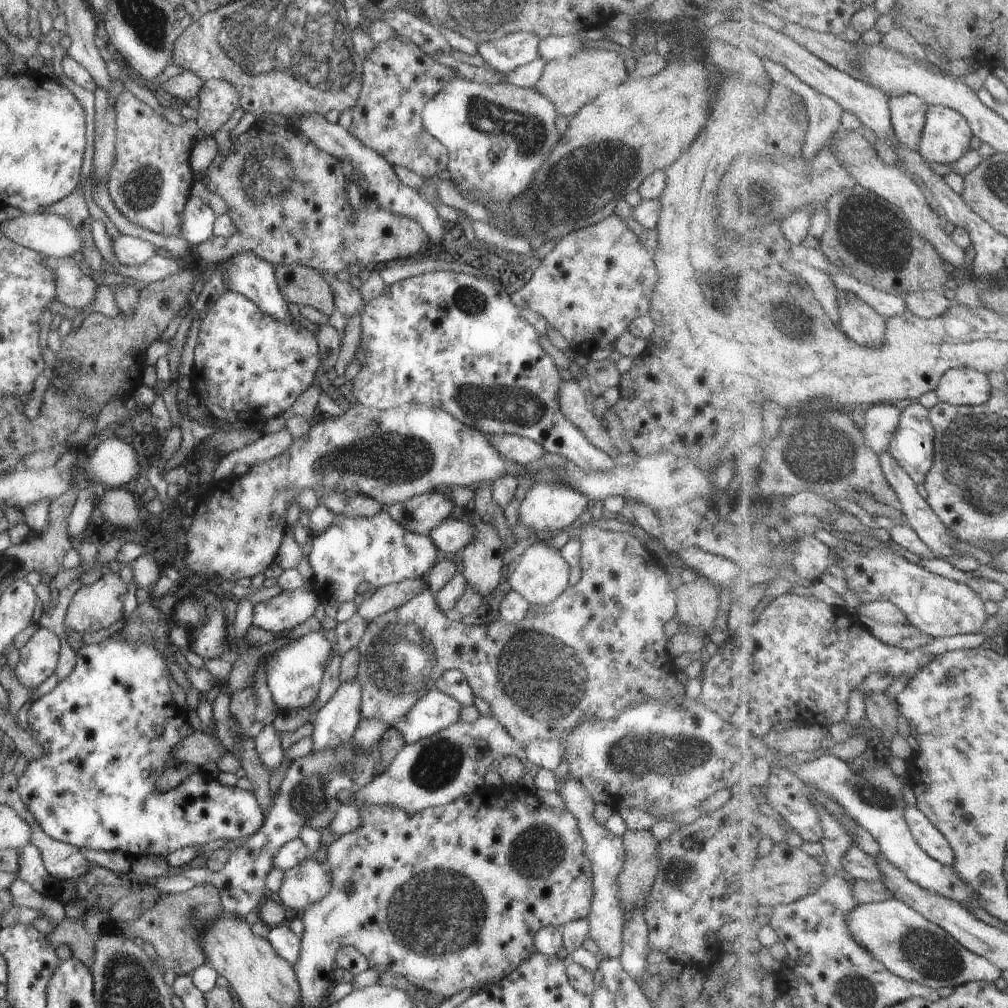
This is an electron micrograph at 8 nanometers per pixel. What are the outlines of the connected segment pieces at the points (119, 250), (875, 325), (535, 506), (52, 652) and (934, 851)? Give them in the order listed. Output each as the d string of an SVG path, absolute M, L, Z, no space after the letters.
M119 234L111 241L111 252L119 264L125 266L139 266L145 260L158 253L158 250L147 241Z
M851 291L839 294L841 329L865 348L883 348L887 342L886 318Z
M533 482L517 508L517 519L536 532L561 531L587 506L587 496L549 482Z
M38 627L31 638L19 648L14 675L28 692L37 689L56 670L61 642L57 634Z
M907 805L905 819L915 840L919 842L925 853L953 869L955 852L951 848L949 840L930 822L930 819L916 805Z

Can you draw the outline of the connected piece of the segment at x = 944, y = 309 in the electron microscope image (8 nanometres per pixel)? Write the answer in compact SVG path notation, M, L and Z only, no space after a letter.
M925 291L909 294L904 298L907 308L919 318L937 318L946 314L955 304L954 300L945 298L942 292Z

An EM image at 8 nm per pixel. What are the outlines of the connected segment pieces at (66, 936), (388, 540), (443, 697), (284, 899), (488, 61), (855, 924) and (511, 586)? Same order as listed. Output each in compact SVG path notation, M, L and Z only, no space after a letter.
M86 908L79 919L71 920L69 917L64 917L51 934L48 934L49 944L56 948L59 944L65 944L71 950L71 957L75 960L85 960L90 963L93 952L95 952L95 940L103 933L113 930L111 922L107 922L102 929L96 933L91 934L85 931L83 927L83 920L87 915L97 914L99 912L106 912L105 910L97 910L97 908Z
M384 508L369 518L333 513L331 524L323 532L310 535L305 552L313 572L311 578L312 593L320 599L333 598L337 604L353 601L356 587L361 582L367 582L377 589L404 579L423 578L434 564L435 556L437 556L437 550L428 536L413 534L413 532L401 528L401 525L389 517Z
M433 687L409 708L405 716L395 720L393 727L399 730L406 744L412 744L447 728L451 722L459 722L461 708L462 705L455 698Z
M308 856L293 868L283 872L278 890L271 895L283 908L304 910L323 898L331 888L331 876L324 864Z
M515 30L495 40L483 40L476 50L485 65L496 72L509 73L537 59L538 37L531 32Z
M893 898L860 904L847 916L847 924L853 938L863 948L905 980L937 989L946 986L957 988L975 981L995 984L1003 978L1002 971L994 963L965 948L949 932L901 900Z
M539 541L531 544L507 570L508 590L519 594L529 606L545 606L567 587L570 567L561 558L559 549L551 548L547 543Z

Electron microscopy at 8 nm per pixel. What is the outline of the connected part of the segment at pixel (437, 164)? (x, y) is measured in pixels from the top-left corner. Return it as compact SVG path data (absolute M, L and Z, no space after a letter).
M393 36L385 42L373 46L373 50L363 58L361 91L356 104L352 108L351 125L346 129L353 138L357 138L362 146L367 146L379 154L391 167L402 166L422 177L433 177L447 165L447 150L445 146L431 138L423 129L421 114L425 104L441 91L449 80L455 78L451 68L431 60L411 40L405 36Z

